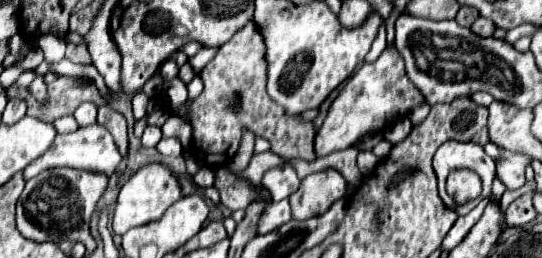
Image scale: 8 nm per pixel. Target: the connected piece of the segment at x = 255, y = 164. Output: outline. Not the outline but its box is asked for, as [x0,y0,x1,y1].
[238,150,286,184]

